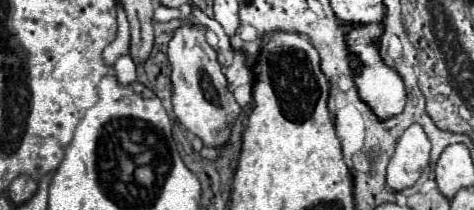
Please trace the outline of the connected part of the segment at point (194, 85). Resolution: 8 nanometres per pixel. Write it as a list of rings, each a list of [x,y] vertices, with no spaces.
[[[181,27],[169,41],[169,63],[173,81],[173,111],[181,125],[201,137],[207,147],[219,147],[229,141],[231,127],[241,113],[233,93],[227,89],[217,53],[207,45],[201,27]]]

